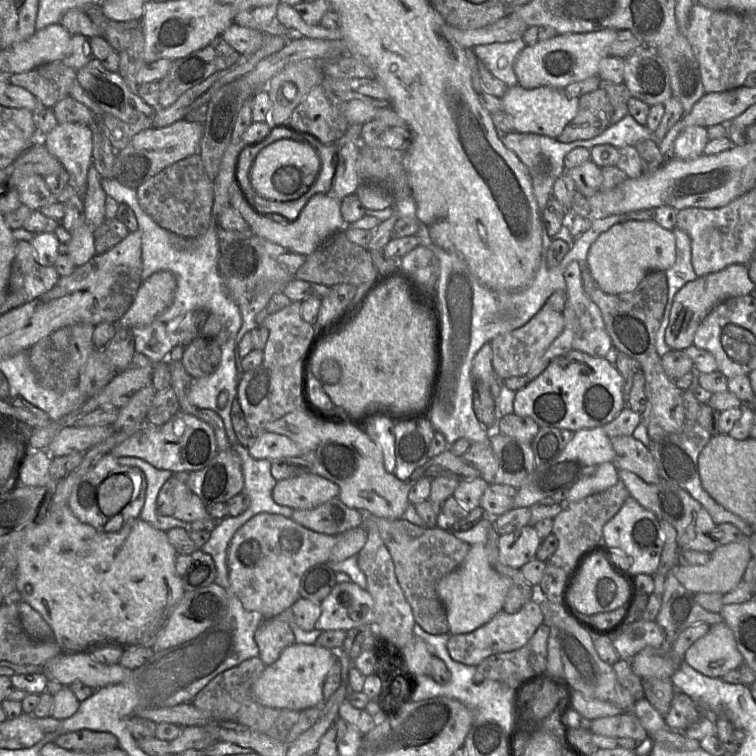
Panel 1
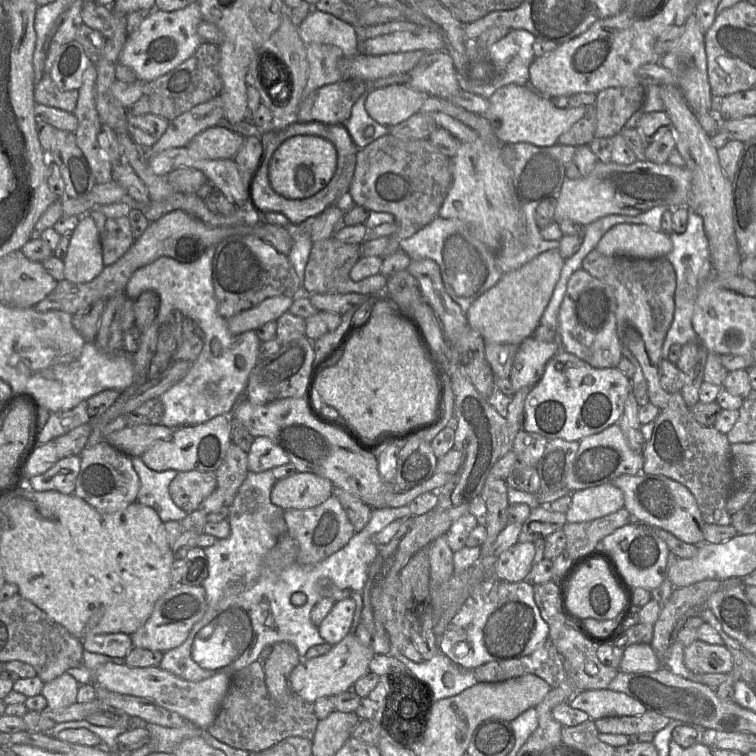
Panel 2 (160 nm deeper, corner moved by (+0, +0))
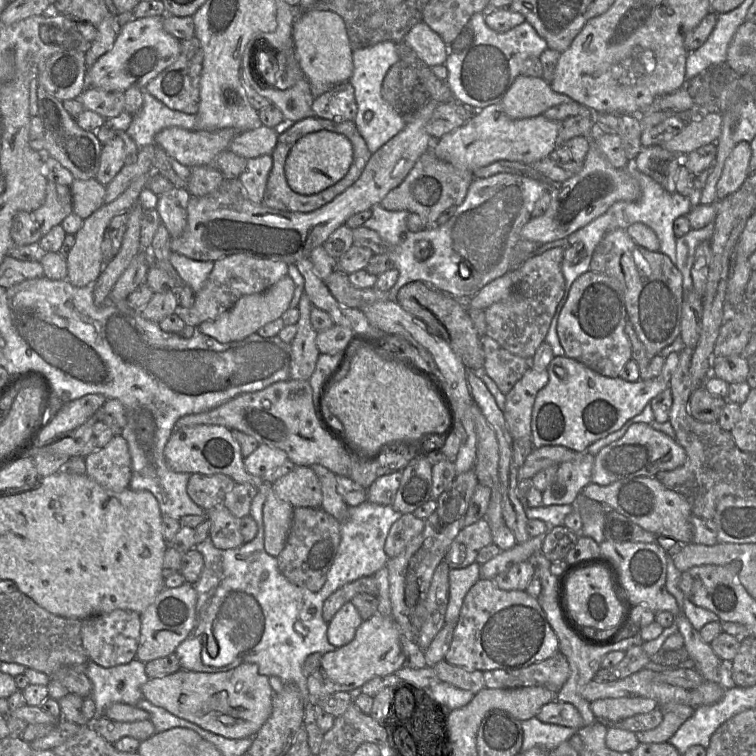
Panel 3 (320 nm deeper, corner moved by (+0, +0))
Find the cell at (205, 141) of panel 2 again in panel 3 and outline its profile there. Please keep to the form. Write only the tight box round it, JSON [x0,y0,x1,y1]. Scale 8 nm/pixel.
[228,126,278,159]

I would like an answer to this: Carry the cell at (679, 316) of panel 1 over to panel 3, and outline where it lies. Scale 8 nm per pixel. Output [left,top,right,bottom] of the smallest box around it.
[531,351,679,453]

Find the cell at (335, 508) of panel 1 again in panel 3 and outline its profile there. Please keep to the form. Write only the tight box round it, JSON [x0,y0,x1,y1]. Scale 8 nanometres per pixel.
[276,507,341,591]

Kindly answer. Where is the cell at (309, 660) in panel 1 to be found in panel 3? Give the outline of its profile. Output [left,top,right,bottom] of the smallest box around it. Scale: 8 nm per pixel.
[307,612,404,700]

